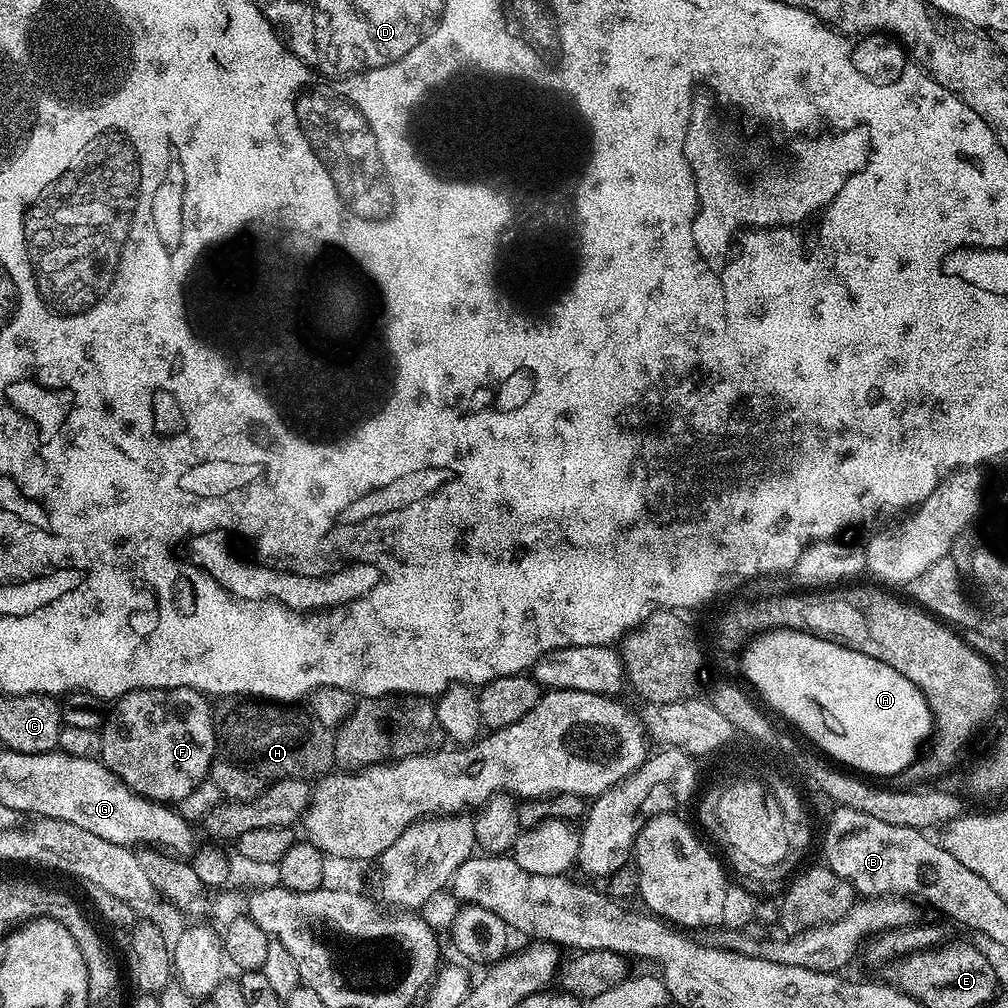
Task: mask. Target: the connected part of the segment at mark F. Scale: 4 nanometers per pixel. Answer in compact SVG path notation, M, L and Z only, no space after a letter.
M136 688L111 705L104 726L99 729L99 759L134 794L158 804L179 805L209 779L212 765L217 759L218 745L212 725L212 710L213 705L204 693L196 692L193 688Z

